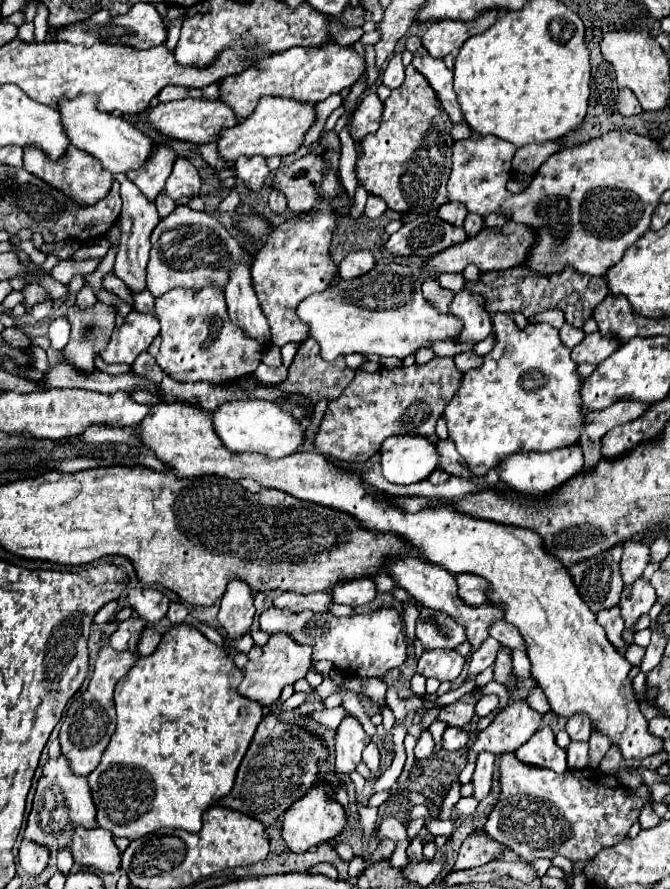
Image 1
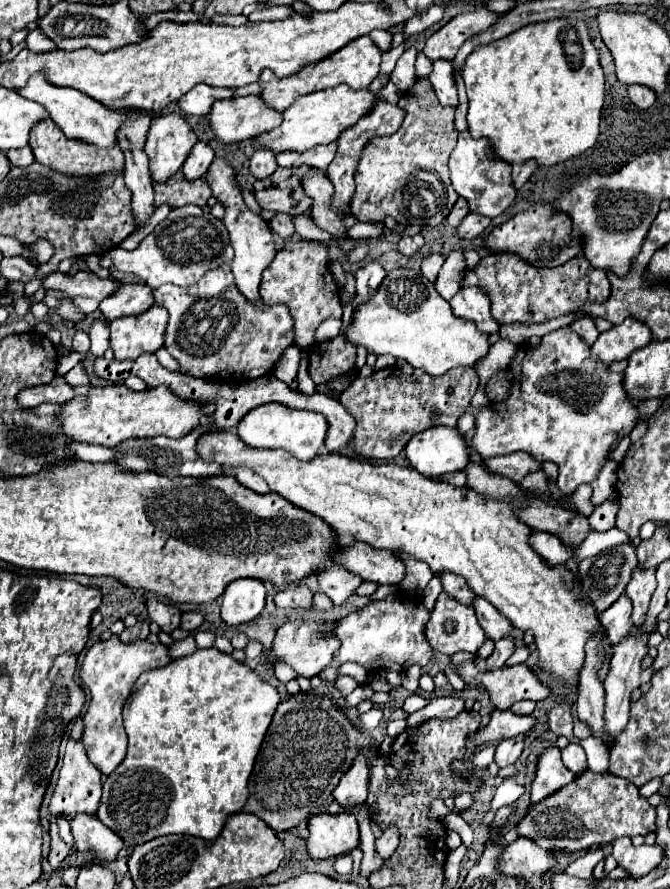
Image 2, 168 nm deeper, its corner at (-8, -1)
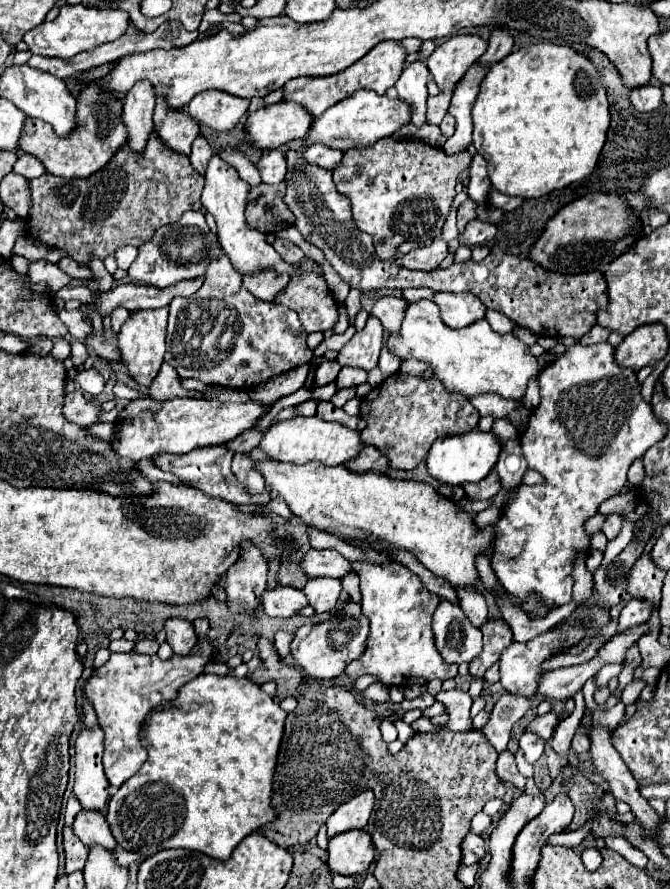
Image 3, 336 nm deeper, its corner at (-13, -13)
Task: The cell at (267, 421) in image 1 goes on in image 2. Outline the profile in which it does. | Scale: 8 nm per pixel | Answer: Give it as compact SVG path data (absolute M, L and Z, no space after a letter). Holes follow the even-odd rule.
M263 404L251 410L237 426L239 438L253 448L283 448L291 452L299 460L313 460L325 444L327 434L327 418L319 412L295 410L283 404Z

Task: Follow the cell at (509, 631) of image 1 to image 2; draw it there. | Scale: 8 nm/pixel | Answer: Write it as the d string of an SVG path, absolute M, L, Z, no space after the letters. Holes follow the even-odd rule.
M475 596L471 606L473 606L473 610L477 614L477 620L479 620L481 628L485 630L487 638L499 640L499 638L503 638L503 636L507 636L511 632L511 628L513 628L511 622L493 604L489 604L485 598Z

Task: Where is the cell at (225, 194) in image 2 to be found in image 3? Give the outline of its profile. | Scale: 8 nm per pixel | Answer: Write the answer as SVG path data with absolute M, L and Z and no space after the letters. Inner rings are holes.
M214 156L208 162L206 170L206 186L202 190L202 204L206 210L216 218L218 224L218 240L222 242L222 248L226 250L232 266L242 274L242 276L254 276L262 270L274 270L276 274L280 272L289 275L300 274L298 268L286 264L278 252L266 242L266 234L250 228L246 222L246 206L248 206L248 196L250 196L250 184L246 184L236 168L232 168L228 162L224 162L220 156Z

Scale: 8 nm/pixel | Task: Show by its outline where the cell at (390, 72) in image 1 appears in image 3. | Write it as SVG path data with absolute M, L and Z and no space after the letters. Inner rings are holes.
M416 60L412 64L406 64L402 70L396 90L398 98L402 98L412 108L412 122L420 126L420 122L426 122L426 82L430 78L430 72L422 60Z

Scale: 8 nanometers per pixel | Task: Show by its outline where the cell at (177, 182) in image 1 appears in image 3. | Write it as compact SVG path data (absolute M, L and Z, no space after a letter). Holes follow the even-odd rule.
M196 138L194 146L192 146L192 154L190 154L190 162L194 166L194 170L198 174L206 174L206 166L208 166L208 160L214 156L210 144L206 142L206 138Z

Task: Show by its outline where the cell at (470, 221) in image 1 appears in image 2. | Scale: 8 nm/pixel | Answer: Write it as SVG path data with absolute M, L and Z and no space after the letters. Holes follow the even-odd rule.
M469 212L469 214L463 218L461 226L457 228L457 236L459 236L461 240L477 238L477 236L481 236L481 234L485 232L485 228L489 226L489 222L491 222L489 218L481 216L481 214L475 214L475 212Z

